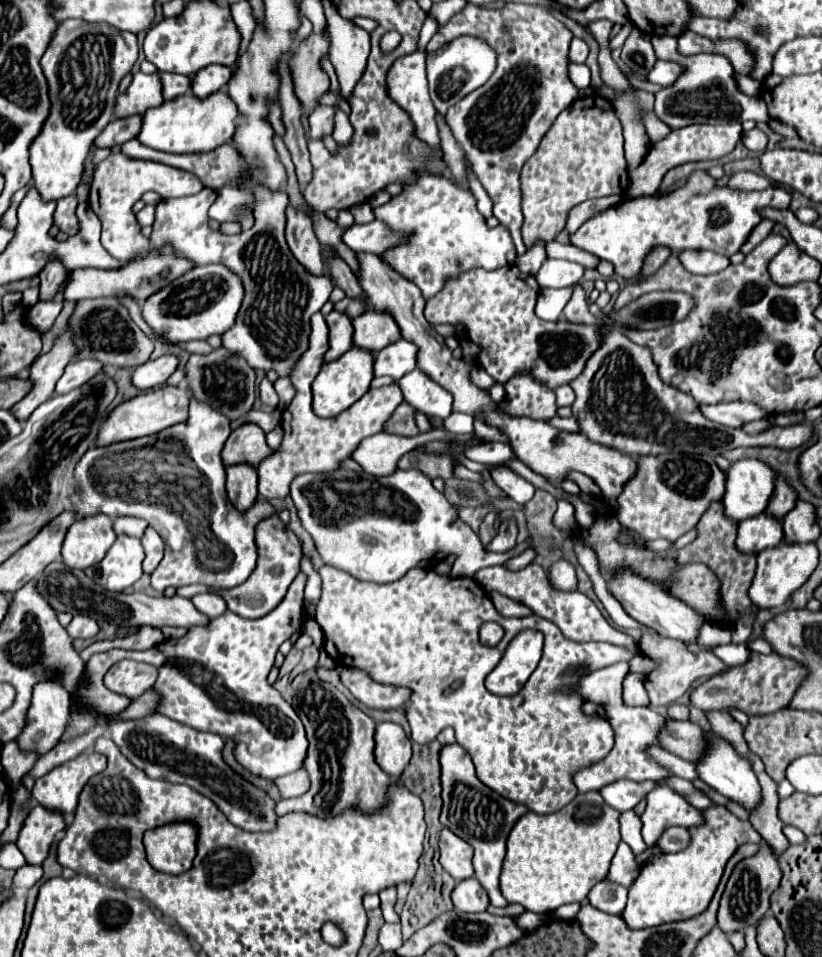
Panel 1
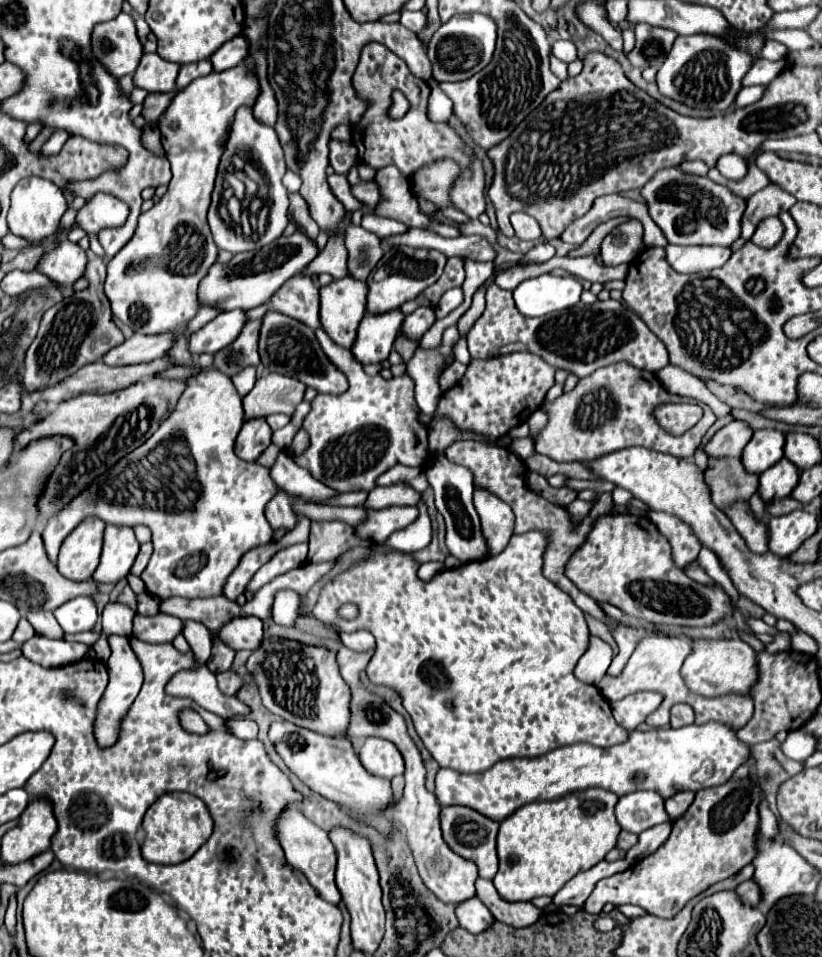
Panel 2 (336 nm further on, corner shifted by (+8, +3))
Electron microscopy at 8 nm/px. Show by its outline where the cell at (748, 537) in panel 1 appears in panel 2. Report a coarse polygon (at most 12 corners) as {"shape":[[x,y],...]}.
{"shape":[[783,457],[759,479],[761,499],[791,495],[801,471]]}

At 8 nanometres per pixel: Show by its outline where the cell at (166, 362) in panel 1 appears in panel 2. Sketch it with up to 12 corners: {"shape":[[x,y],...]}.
{"shape":[[243,309],[221,313],[189,337],[191,355],[217,353],[239,337]]}

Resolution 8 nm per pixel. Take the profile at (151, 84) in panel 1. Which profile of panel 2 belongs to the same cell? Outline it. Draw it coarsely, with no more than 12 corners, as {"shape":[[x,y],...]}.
{"shape":[[143,53],[135,85],[149,93],[175,91],[177,63]]}

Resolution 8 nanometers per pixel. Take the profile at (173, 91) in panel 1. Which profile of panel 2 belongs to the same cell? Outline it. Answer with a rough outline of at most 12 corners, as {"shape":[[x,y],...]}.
{"shape":[[209,59],[181,65],[177,89],[213,71]]}

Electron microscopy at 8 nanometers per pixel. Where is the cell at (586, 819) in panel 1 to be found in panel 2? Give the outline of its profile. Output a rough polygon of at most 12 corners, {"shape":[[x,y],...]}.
{"shape":[[607,789],[501,821],[505,901],[553,897],[621,831]]}

